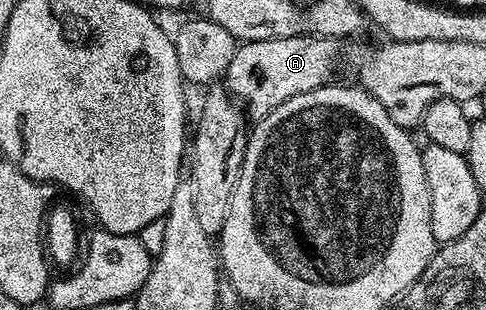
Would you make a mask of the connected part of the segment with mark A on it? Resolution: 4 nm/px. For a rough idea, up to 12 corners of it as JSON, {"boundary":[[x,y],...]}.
{"boundary":[[240,42],[227,89],[249,119],[333,81],[341,43]]}

